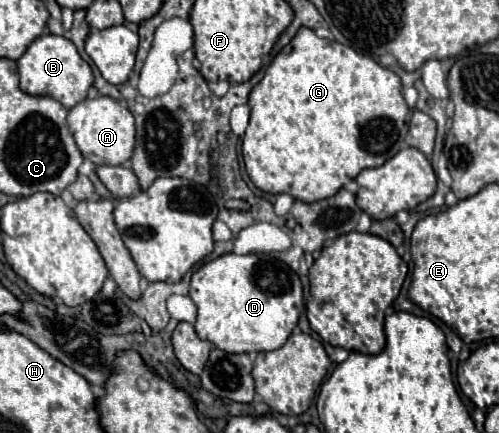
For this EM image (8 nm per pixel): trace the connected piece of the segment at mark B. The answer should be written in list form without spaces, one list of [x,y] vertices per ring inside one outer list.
[[[58,35],[38,37],[26,53],[16,61],[20,71],[20,89],[30,95],[46,95],[60,101],[66,109],[72,109],[86,99],[90,85],[94,83],[92,67],[80,57],[74,43]]]

